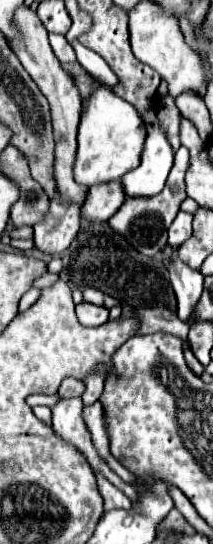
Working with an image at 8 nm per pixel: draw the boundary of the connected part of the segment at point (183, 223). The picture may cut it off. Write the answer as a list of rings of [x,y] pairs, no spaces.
[[[178,212],[178,216],[174,218],[172,226],[168,228],[168,244],[172,248],[178,248],[182,246],[192,234],[192,214],[188,212]]]

